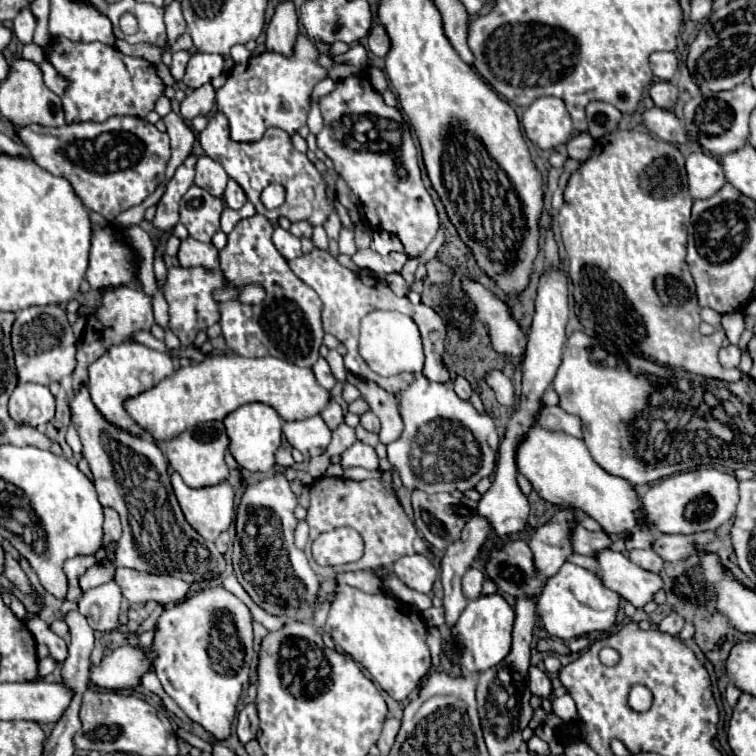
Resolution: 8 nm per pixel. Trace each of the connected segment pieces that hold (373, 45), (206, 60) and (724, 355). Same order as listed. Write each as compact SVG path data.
M375 25L371 31L369 31L369 37L367 37L367 45L369 49L377 55L377 57L385 57L389 47L391 47L391 41L389 41L389 35L385 31L383 25Z
M195 53L191 55L187 69L185 69L185 77L181 79L181 83L185 87L197 89L205 83L209 83L213 77L221 75L225 65L225 59L221 55L209 55L209 53Z
M729 345L729 347L723 347L719 351L719 363L725 367L725 369L733 369L739 365L739 357L741 357L741 351L735 347L735 345Z

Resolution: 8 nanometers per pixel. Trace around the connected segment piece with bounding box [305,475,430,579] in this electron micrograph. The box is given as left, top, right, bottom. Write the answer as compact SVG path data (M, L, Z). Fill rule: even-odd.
M319 477L309 485L311 505L307 509L307 525L309 525L309 543L305 547L305 555L309 565L321 579L331 579L335 571L361 571L361 569L375 569L375 567L391 567L397 559L409 555L425 555L429 559L428 543L419 535L413 521L405 513L403 505L399 503L397 495L389 491L381 481L367 479L367 481L351 481L345 477ZM335 527L353 527L361 533L365 551L363 557L349 565L339 567L321 567L311 557L311 543L325 531Z

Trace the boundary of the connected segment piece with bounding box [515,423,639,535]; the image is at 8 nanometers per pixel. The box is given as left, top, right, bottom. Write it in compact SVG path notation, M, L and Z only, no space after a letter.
M535 423L517 445L515 461L517 471L529 479L533 491L537 491L545 501L557 507L585 511L589 517L599 521L603 531L609 535L635 529L635 511L639 507L635 489L625 479L603 471L593 461L583 439L577 439L563 431L549 431Z

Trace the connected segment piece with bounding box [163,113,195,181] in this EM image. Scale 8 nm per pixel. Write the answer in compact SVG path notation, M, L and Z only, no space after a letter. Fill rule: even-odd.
M169 113L163 121L167 125L167 133L171 139L171 159L167 165L167 181L169 181L175 173L175 169L191 153L193 143L195 143L195 133L189 127L189 123L185 119L181 119L181 115L177 115L177 113Z

